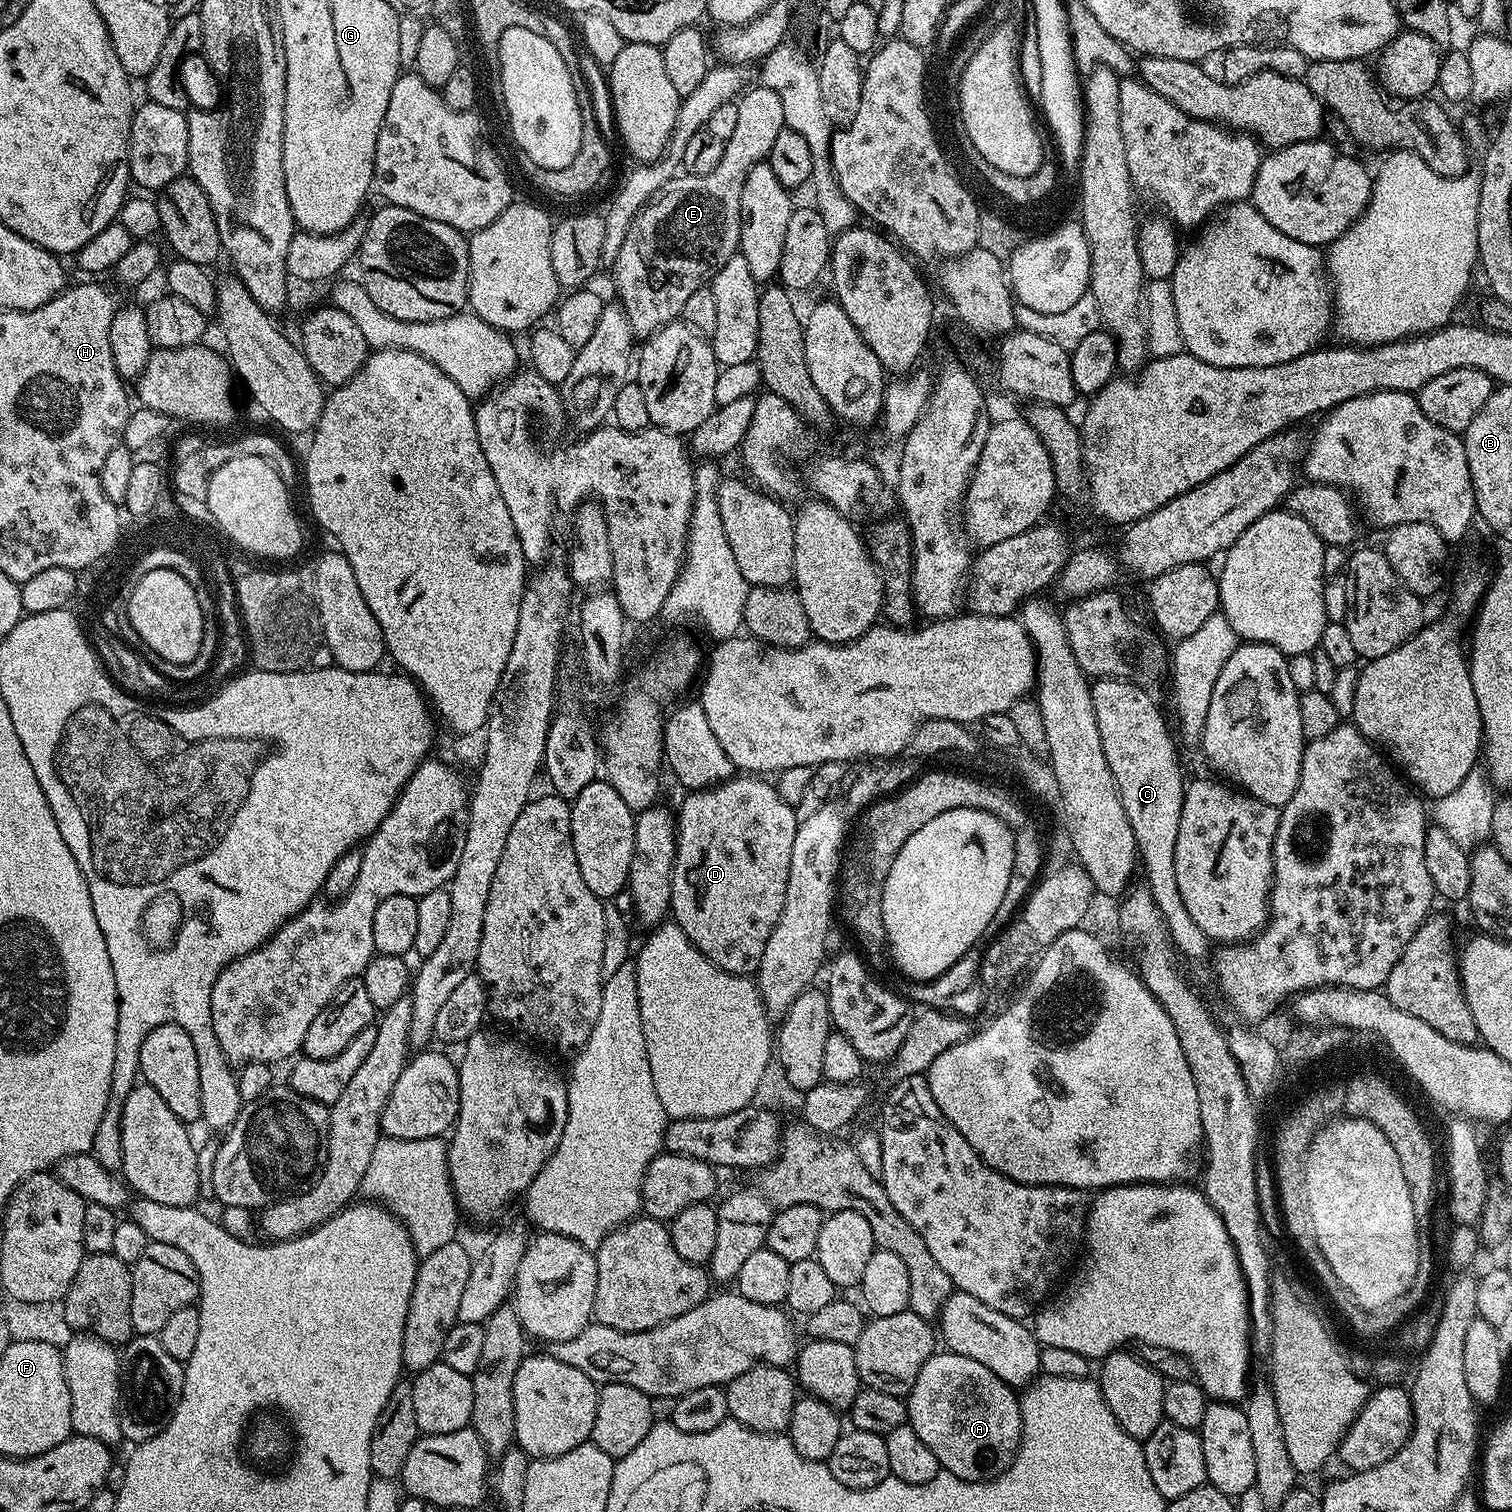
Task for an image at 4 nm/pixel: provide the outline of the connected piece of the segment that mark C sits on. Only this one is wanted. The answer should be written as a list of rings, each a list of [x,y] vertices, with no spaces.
[[[1105,676],[1103,678],[1097,679],[1095,683],[1092,684],[1092,701],[1094,702],[1094,718],[1098,718],[1098,734],[1102,738],[1102,754],[1106,754],[1106,762],[1110,766],[1110,774],[1114,778],[1114,782],[1116,783],[1116,789],[1118,790],[1118,794],[1120,795],[1120,801],[1122,802],[1122,810],[1126,810],[1126,818],[1130,822],[1130,830],[1134,830],[1134,838],[1136,839],[1136,850],[1138,853],[1138,860],[1139,863],[1142,865],[1142,874],[1144,872],[1145,876],[1148,878],[1146,880],[1146,887],[1150,890],[1152,897],[1154,898],[1154,902],[1158,902],[1158,910],[1162,910],[1162,916],[1164,918],[1164,921],[1166,922],[1166,926],[1170,930],[1170,934],[1172,935],[1172,942],[1176,946],[1176,951],[1179,953],[1181,957],[1185,961],[1188,960],[1204,960],[1207,961],[1210,956],[1210,948],[1208,952],[1208,947],[1210,947],[1210,941],[1208,939],[1208,936],[1198,927],[1198,922],[1194,922],[1194,918],[1190,918],[1190,914],[1188,911],[1186,911],[1186,902],[1182,902],[1182,894],[1178,894],[1178,874],[1174,870],[1174,846],[1178,846],[1178,826],[1180,825],[1180,819],[1182,818],[1182,806],[1184,805],[1184,789],[1186,787],[1186,779],[1184,780],[1184,768],[1182,765],[1180,765],[1180,756],[1178,753],[1176,753],[1176,744],[1177,741],[1174,739],[1172,741],[1172,736],[1170,733],[1168,733],[1168,724],[1166,721],[1164,721],[1164,716],[1162,713],[1160,713],[1160,708],[1158,705],[1155,704],[1154,701],[1152,701],[1152,695],[1153,693],[1149,691],[1149,689],[1140,687],[1139,684],[1131,684],[1129,680],[1115,680],[1114,678],[1110,678],[1109,676]]]

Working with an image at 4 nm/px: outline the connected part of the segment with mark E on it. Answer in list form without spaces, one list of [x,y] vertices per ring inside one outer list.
[[[752,86],[747,89],[735,101],[738,106],[738,122],[734,129],[734,134],[730,134],[730,138],[724,141],[724,153],[722,154],[722,162],[718,162],[718,166],[711,174],[702,174],[701,176],[689,176],[687,174],[677,174],[673,180],[666,186],[662,186],[662,190],[658,194],[654,194],[650,198],[650,202],[646,202],[646,206],[642,206],[640,213],[630,222],[630,230],[626,230],[626,239],[622,242],[622,250],[618,250],[615,260],[611,261],[612,280],[616,283],[616,292],[618,303],[624,309],[626,318],[630,322],[633,333],[637,337],[647,338],[653,332],[657,332],[663,328],[665,324],[673,323],[679,317],[682,305],[690,298],[690,294],[694,294],[694,290],[706,288],[711,285],[714,274],[718,274],[718,270],[722,270],[722,266],[726,266],[726,262],[730,262],[730,258],[737,255],[740,246],[740,207],[742,206],[742,186],[746,182],[746,174],[755,164],[763,164],[767,161],[770,154],[770,146],[774,146],[774,142],[778,139],[778,134],[783,130],[784,115],[782,114],[782,101],[778,99],[778,94],[774,94],[774,90],[763,86]]]

